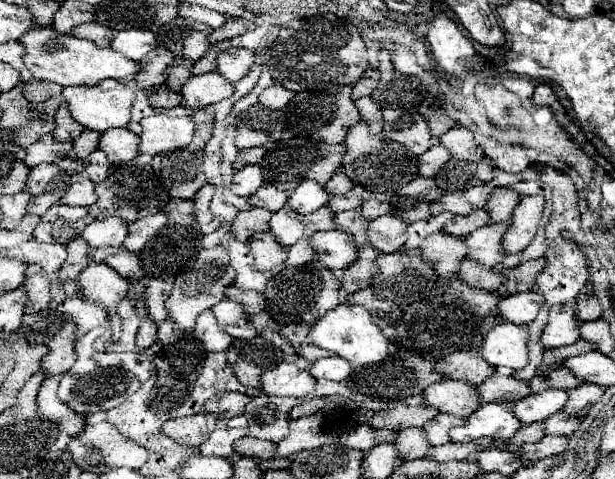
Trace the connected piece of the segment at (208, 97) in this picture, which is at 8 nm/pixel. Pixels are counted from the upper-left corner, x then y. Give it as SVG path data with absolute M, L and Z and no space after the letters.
M204 73L190 77L182 89L180 95L184 99L186 109L202 109L212 103L218 103L234 93L234 87L230 81L226 81L220 73Z

